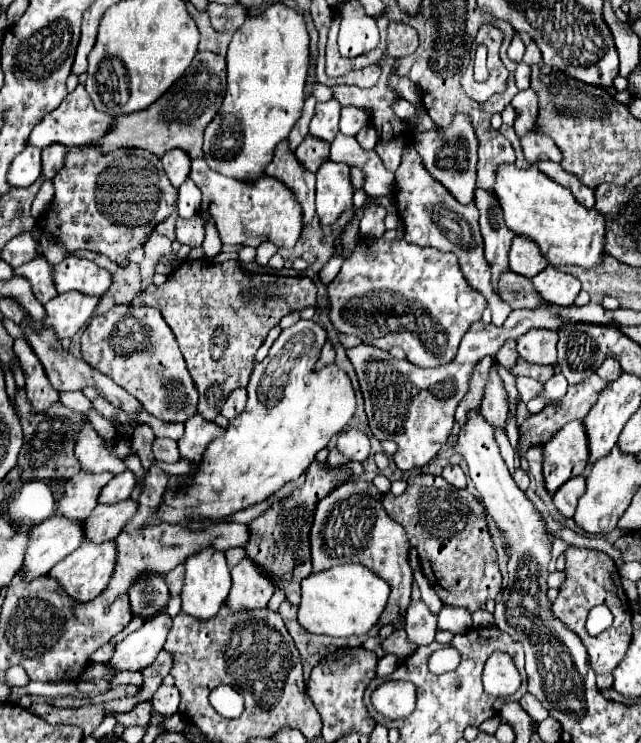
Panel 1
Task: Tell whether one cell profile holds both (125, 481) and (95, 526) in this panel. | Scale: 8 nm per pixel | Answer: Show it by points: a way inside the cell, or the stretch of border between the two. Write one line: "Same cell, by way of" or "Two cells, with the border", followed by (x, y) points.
Two cells, with the border (99, 503), (115, 504), (116, 502), (126, 500), (126, 498), (131, 498)

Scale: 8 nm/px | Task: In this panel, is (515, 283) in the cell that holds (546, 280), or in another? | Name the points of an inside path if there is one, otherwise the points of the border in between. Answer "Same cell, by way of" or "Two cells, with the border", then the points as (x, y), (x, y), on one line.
Two cells, with the border (532, 278), (532, 282), (534, 283), (534, 288), (536, 289), (536, 292), (538, 292), (540, 296), (543, 296), (543, 299), (549, 305)

